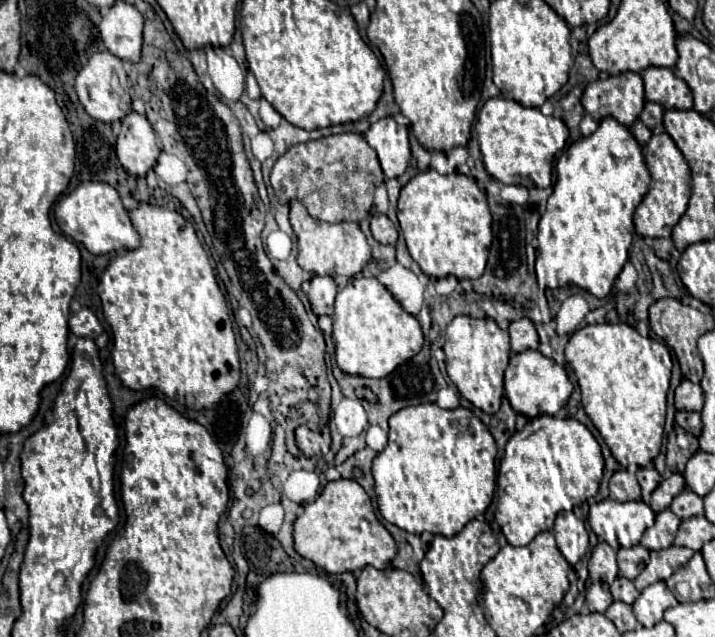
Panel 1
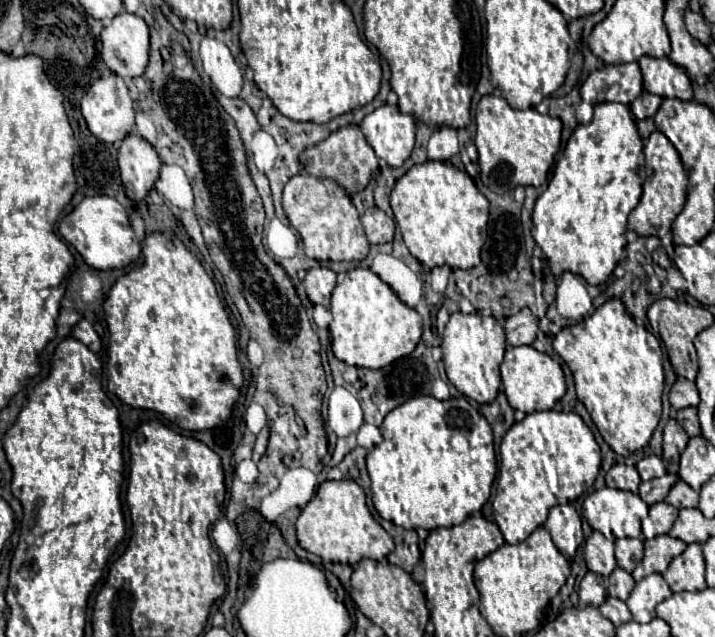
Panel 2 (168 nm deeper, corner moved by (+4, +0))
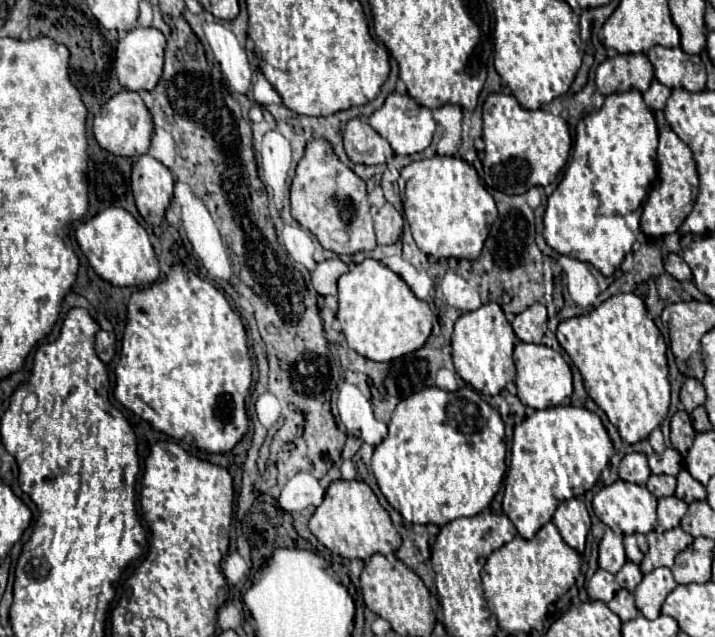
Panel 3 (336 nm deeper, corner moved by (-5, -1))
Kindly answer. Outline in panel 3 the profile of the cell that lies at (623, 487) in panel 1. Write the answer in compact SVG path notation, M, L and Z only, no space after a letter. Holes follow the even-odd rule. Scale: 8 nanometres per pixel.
M638 452L626 454L622 458L622 462L620 462L618 472L620 472L620 480L632 482L632 484L646 484L648 476L650 476L650 468L648 468L646 456L638 454Z

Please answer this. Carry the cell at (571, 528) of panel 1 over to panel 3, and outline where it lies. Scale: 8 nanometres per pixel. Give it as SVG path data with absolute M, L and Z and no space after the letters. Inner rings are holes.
M572 498L572 500L560 502L552 522L558 526L564 542L570 548L584 552L586 536L590 532L590 516L588 516L588 510L582 500Z

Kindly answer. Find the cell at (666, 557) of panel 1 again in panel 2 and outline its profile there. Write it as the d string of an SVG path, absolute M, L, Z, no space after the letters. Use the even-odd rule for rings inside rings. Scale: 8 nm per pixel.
M657 535L655 539L645 539L645 557L631 573L635 581L641 581L649 573L663 573L669 561L685 551L685 543L681 539L669 535Z

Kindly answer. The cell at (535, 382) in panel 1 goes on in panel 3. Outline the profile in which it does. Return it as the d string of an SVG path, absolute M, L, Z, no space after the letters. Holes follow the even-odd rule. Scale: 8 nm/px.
M524 344L514 346L514 364L516 364L516 388L518 398L524 406L534 410L544 410L558 406L564 398L572 394L572 372L566 360L544 344Z

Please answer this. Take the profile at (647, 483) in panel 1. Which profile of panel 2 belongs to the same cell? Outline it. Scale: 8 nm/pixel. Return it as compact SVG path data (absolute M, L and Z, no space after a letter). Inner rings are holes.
M657 455L643 457L641 461L637 461L635 467L637 467L637 471L639 471L639 475L641 475L643 481L649 481L649 479L655 479L655 477L663 477L667 473L665 463Z

